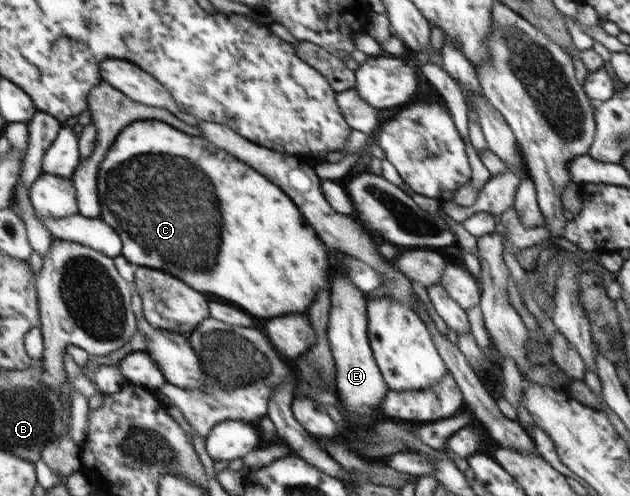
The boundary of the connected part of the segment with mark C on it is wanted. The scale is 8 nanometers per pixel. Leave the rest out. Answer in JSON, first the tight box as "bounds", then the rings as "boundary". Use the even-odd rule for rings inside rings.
{"bounds":[97,120,330,316],"boundary":[[[159,120],[133,122],[131,126],[126,126],[121,130],[119,136],[115,138],[115,142],[109,147],[109,152],[105,154],[105,158],[99,165],[99,172],[97,173],[97,187],[101,203],[100,218],[113,230],[117,231],[119,238],[122,240],[122,251],[120,253],[136,266],[146,266],[165,271],[167,274],[175,274],[181,280],[187,276],[187,286],[190,286],[193,290],[201,293],[207,292],[209,296],[219,296],[219,298],[223,298],[222,302],[236,306],[245,313],[249,312],[249,314],[253,314],[253,316],[305,314],[316,299],[318,292],[330,290],[330,265],[327,246],[317,238],[315,228],[311,224],[307,224],[307,220],[297,210],[297,206],[293,204],[293,200],[287,194],[279,192],[279,188],[273,182],[269,182],[265,176],[261,176],[259,172],[255,172],[253,168],[249,168],[247,164],[243,164],[241,160],[233,158],[231,154],[215,148],[205,138],[189,136],[189,134],[185,134],[181,130],[175,130],[173,126],[169,126],[165,122],[159,122]]]}

